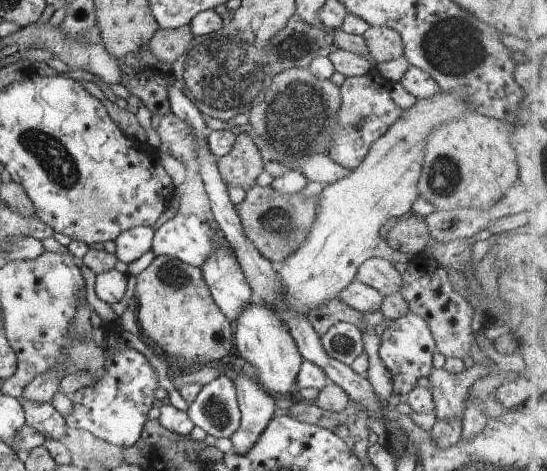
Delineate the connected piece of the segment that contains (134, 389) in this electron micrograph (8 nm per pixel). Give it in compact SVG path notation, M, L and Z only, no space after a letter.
M113 350L103 378L71 396L73 408L72 413L65 416L66 426L89 430L97 438L103 438L117 446L132 447L142 438L149 410L158 405L153 397L153 392L158 388L157 382L153 364L143 354L136 350L118 354Z

